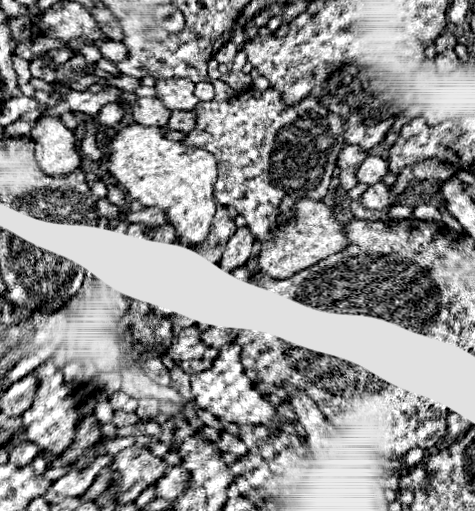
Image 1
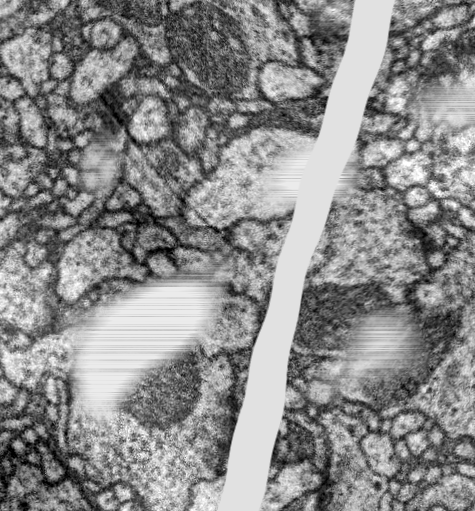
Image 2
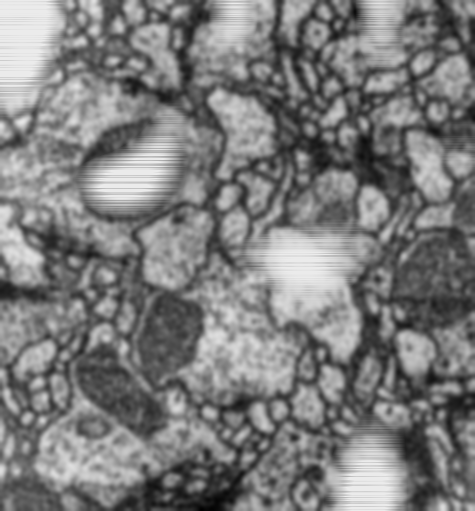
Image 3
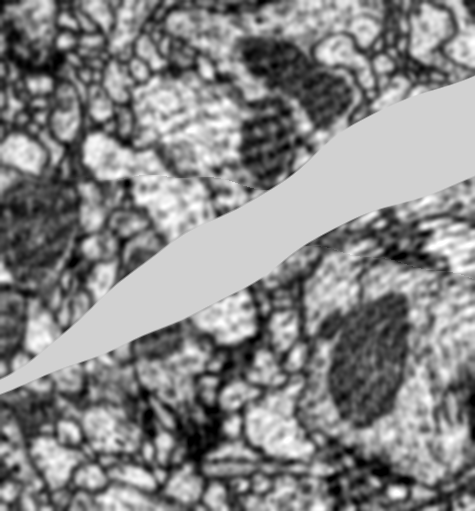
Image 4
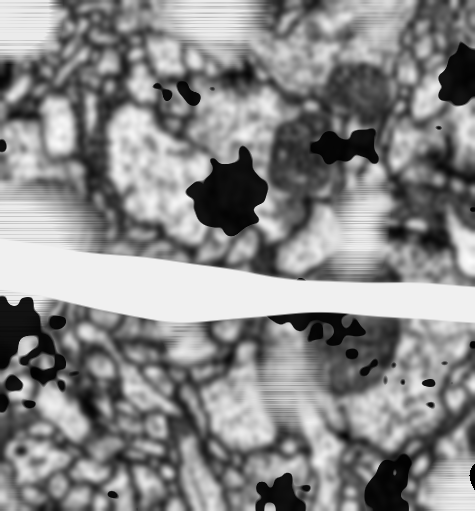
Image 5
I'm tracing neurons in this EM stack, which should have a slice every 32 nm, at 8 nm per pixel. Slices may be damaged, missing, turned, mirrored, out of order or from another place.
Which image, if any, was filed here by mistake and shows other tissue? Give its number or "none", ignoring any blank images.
none

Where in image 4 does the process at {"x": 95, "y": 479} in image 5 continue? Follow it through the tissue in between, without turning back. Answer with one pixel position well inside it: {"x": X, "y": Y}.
{"x": 140, "y": 477}

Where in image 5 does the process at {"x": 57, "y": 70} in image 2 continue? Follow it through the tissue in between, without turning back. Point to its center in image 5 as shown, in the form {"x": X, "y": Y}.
{"x": 42, "y": 429}

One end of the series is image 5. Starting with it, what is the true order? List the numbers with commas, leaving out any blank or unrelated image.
5, 1, 2, 3, 4

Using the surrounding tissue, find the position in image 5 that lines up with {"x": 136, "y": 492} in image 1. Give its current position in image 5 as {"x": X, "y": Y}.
{"x": 147, "y": 510}

